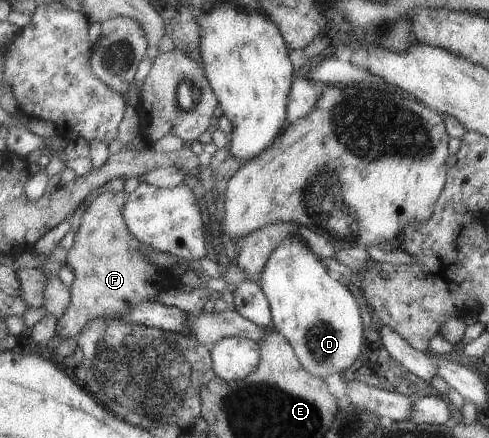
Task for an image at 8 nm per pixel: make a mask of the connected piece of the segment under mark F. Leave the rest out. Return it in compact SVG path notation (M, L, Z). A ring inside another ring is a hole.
M123 190L114 193L106 191L100 194L82 215L80 227L74 238L73 246L68 250L67 263L76 274L76 279L71 286L71 304L57 325L57 335L62 338L79 337L80 333L92 320L96 318L121 318L130 313L138 303L151 301L156 303L158 292L167 291L172 283L171 271L167 268L150 263L149 254L153 249L136 239L132 231L128 229L124 219L124 207L128 203L129 194Z

